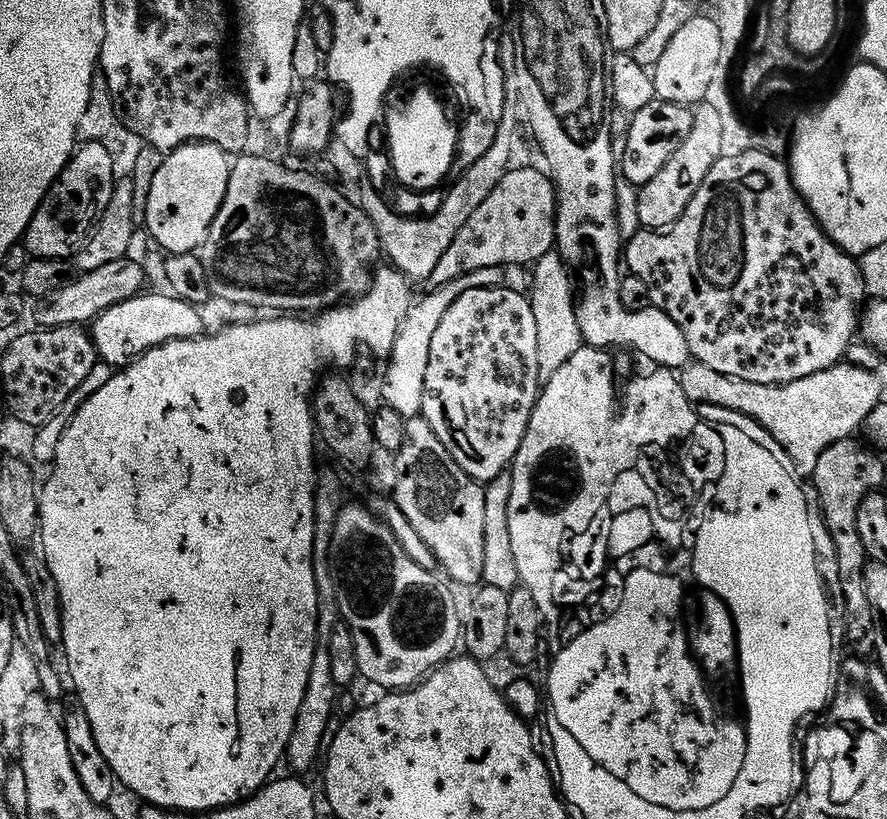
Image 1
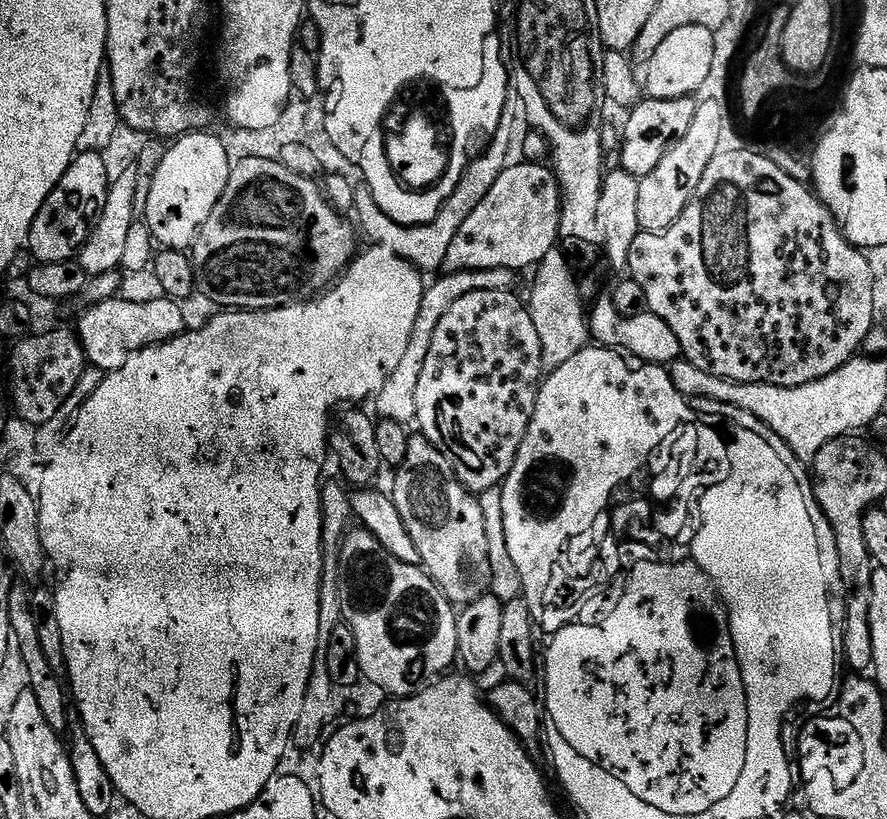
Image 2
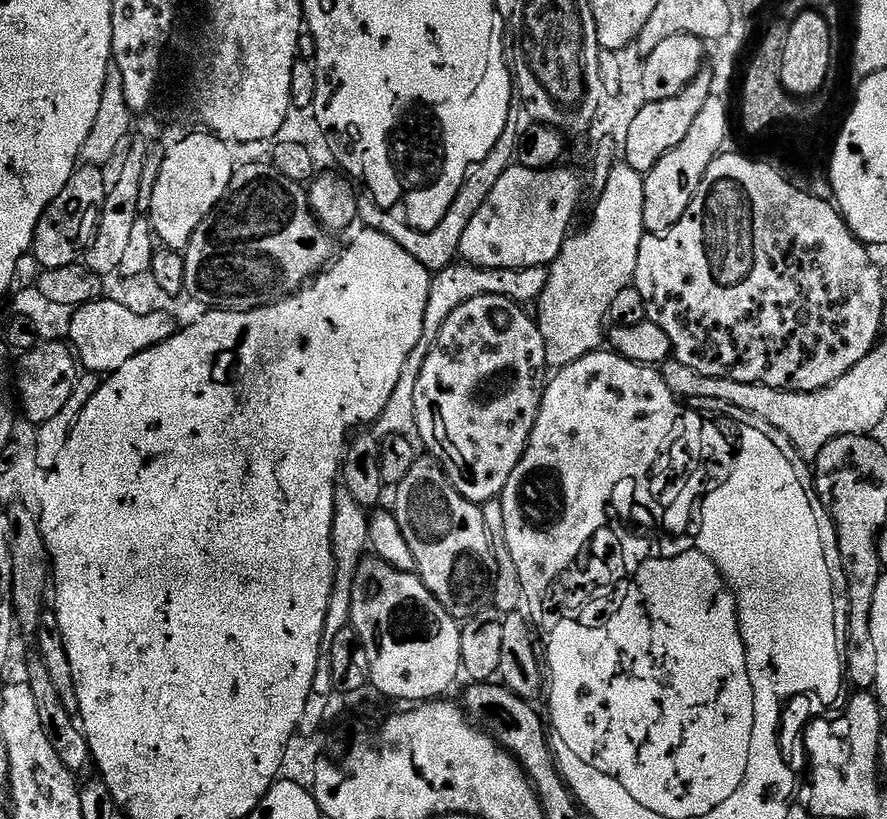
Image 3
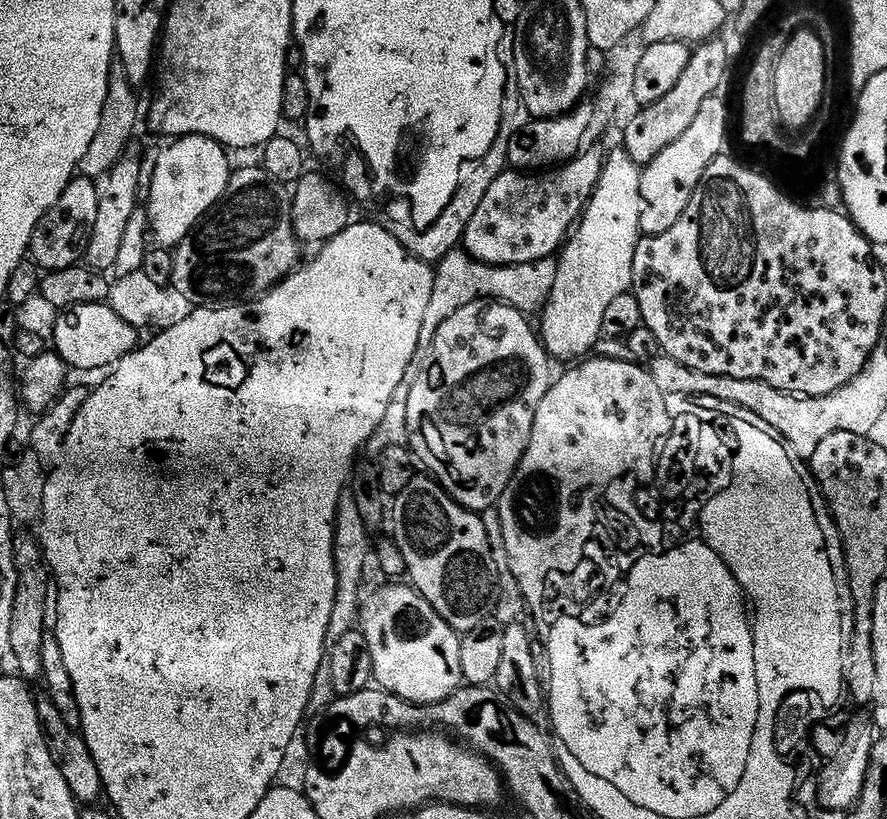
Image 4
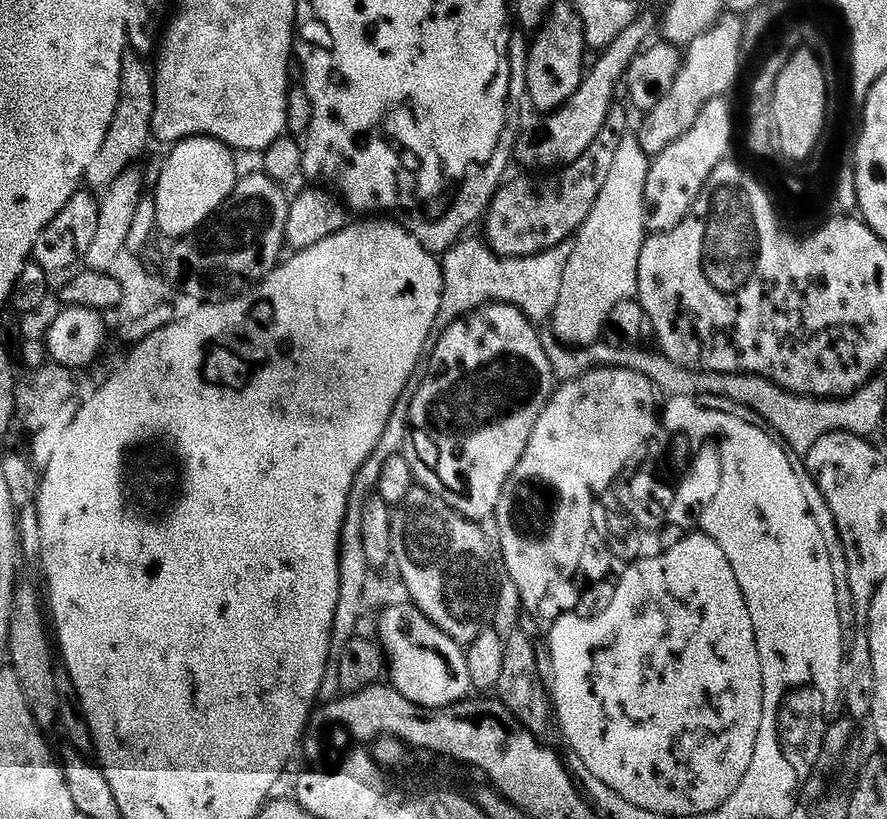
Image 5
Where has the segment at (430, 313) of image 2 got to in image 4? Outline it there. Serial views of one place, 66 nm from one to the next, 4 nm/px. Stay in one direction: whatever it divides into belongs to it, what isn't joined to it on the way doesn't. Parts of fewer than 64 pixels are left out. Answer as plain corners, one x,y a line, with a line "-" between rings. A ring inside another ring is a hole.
464,250
446,254
446,258
442,258
434,268
436,274
434,290
430,294
430,307
426,309
426,319
422,322
416,359
410,362
402,383
398,385
398,390
394,390
394,398
390,398
390,407
387,408
378,430
374,430
374,434
368,439
367,455
379,458
387,447
409,443
406,402
410,402
410,390
418,378
420,361
426,358
426,354
430,354
430,346
434,346
438,326
442,326
442,322
446,322
446,318
451,318
457,310
462,310
462,306
470,306
470,302
475,300
500,300
504,304
514,306
522,313
539,313
554,290
556,266
557,261
552,258
522,265
490,265
476,260

